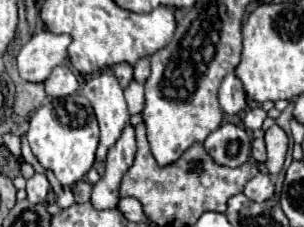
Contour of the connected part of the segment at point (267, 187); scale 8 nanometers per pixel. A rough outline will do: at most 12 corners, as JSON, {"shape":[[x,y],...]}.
{"shape":[[256,174],[244,188],[254,202],[274,196],[272,178]]}

